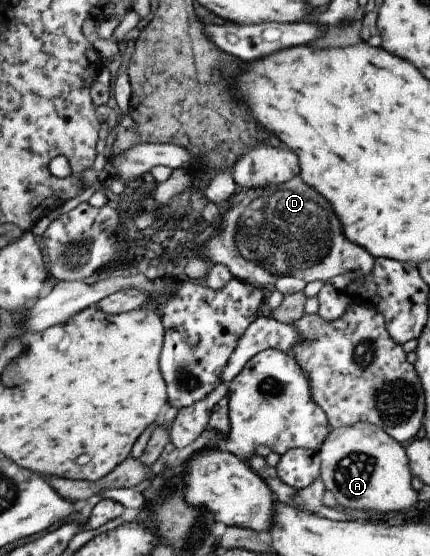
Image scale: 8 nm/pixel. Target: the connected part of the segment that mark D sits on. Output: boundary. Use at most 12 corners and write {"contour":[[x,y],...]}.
{"contour":[[298,175],[239,189],[204,257],[259,288],[377,258]]}

